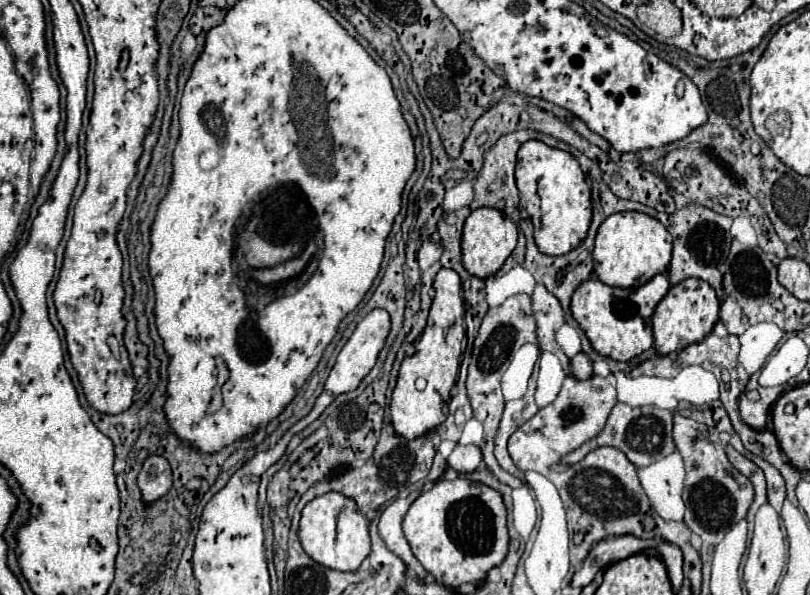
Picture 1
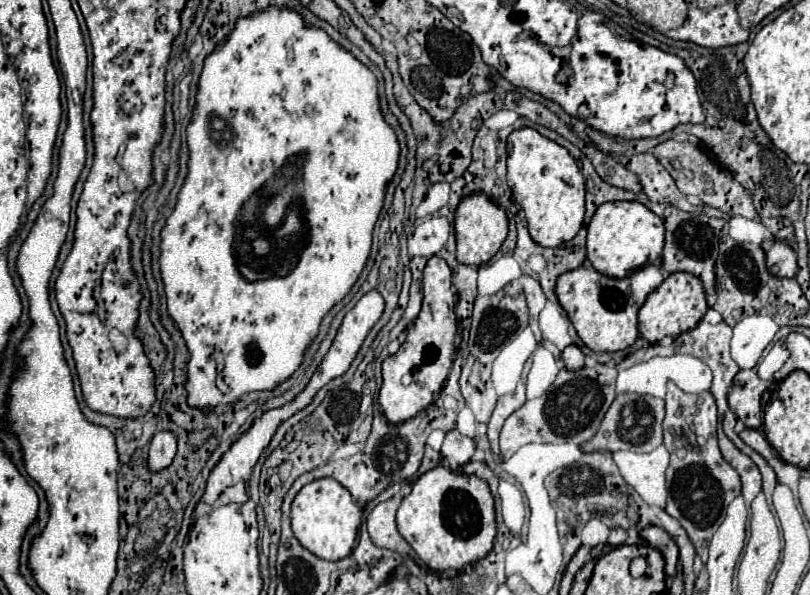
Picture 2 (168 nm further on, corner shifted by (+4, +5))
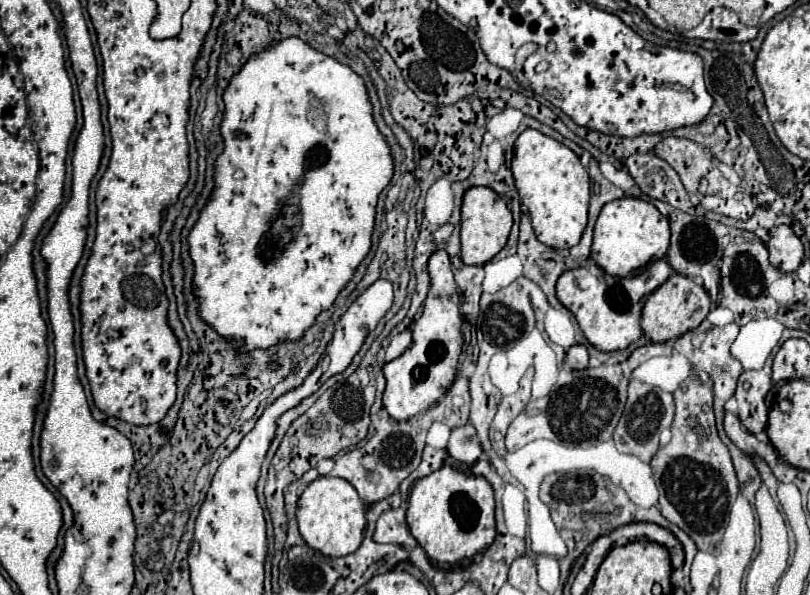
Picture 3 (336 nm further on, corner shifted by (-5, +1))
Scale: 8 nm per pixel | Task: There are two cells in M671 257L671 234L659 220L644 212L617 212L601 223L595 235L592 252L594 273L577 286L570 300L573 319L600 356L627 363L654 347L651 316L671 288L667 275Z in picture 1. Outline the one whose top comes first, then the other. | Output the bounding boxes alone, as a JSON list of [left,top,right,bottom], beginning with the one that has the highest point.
[[592,212,672,288],[570,273,669,363]]

